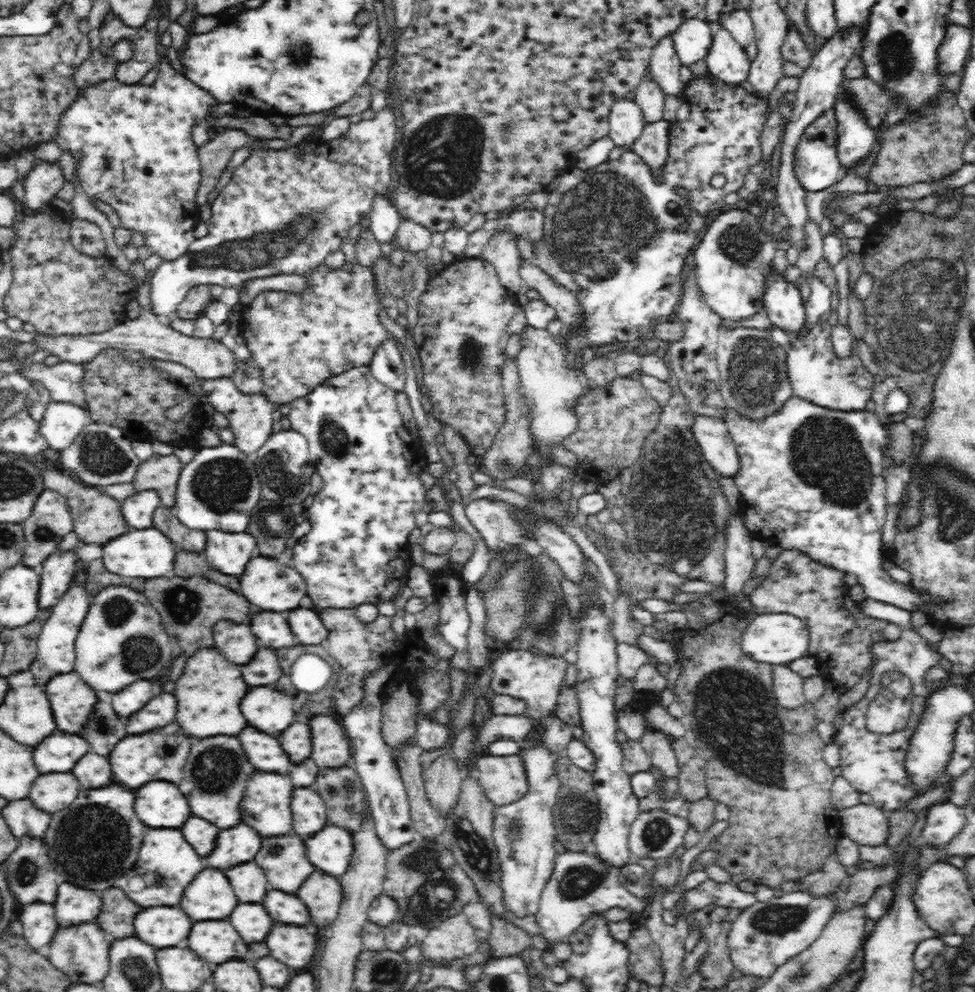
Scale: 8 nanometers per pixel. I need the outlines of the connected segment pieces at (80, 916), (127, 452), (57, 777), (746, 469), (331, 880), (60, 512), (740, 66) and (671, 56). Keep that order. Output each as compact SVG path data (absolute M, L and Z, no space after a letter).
M68 882L60 884L58 898L54 902L56 920L60 926L78 926L92 922L102 912L102 898L94 890L76 888Z
M89 421L76 440L60 451L59 459L64 472L76 472L78 480L87 486L103 489L110 484L133 482L141 461L130 447L131 440L120 428Z
M58 772L36 778L28 797L36 808L50 813L70 806L79 792L78 780L72 772Z
M795 395L789 398L786 404L780 409L777 414L768 416L762 421L752 421L738 414L733 408L728 408L728 412L722 418L740 457L740 473L736 474L734 482L740 492L742 506L740 513L746 529L754 537L760 538L760 540L765 540L770 544L780 545L782 550L800 549L800 551L808 554L808 557L812 557L814 561L820 561L824 565L831 566L831 568L836 567L836 569L840 569L840 571L844 571L845 573L854 574L858 579L857 584L862 586L867 598L878 600L878 602L886 602L910 612L920 610L927 614L928 609L926 609L926 606L928 606L928 602L932 602L932 597L928 597L928 594L920 593L917 589L913 589L909 583L903 584L897 582L888 575L886 570L882 569L882 562L884 560L882 528L884 528L884 519L886 518L886 498L884 497L886 481L884 475L881 473L883 460L881 460L880 448L883 447L885 442L885 434L878 418L876 418L874 413L868 412L867 410L852 411L850 413L831 410L823 406L818 406L813 402L806 402L803 398L796 397Z
M316 872L312 874L312 878L308 878L308 886L296 892L296 896L308 906L310 916L318 926L335 921L340 912L343 890L336 878L334 875L328 876L328 874Z
M44 489L36 497L29 517L25 518L21 524L25 536L25 551L21 563L33 568L39 574L44 560L51 554L58 552L58 544L62 542L64 535L73 531L72 515L66 497L59 492Z
M721 26L714 29L712 44L705 60L710 74L728 85L742 84L748 78L751 66L748 53Z
M664 35L664 38L661 38L656 46L653 46L647 72L662 88L665 95L678 97L683 92L686 84L680 80L680 66L682 63L676 55L672 36Z

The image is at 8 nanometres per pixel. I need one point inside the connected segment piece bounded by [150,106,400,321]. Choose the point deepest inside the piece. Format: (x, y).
(283, 211)

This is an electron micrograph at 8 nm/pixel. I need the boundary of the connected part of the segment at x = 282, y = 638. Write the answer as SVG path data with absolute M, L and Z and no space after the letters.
M260 612L250 626L258 646L290 648L296 644L297 638L288 626L288 612Z

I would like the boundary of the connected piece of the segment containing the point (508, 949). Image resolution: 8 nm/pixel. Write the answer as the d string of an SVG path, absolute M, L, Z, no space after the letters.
M490 914L492 930L488 938L488 945L492 949L494 957L514 956L526 952L531 946L538 950L545 950L549 946L548 941L540 934L528 935L528 933L516 927L507 918L499 918Z

